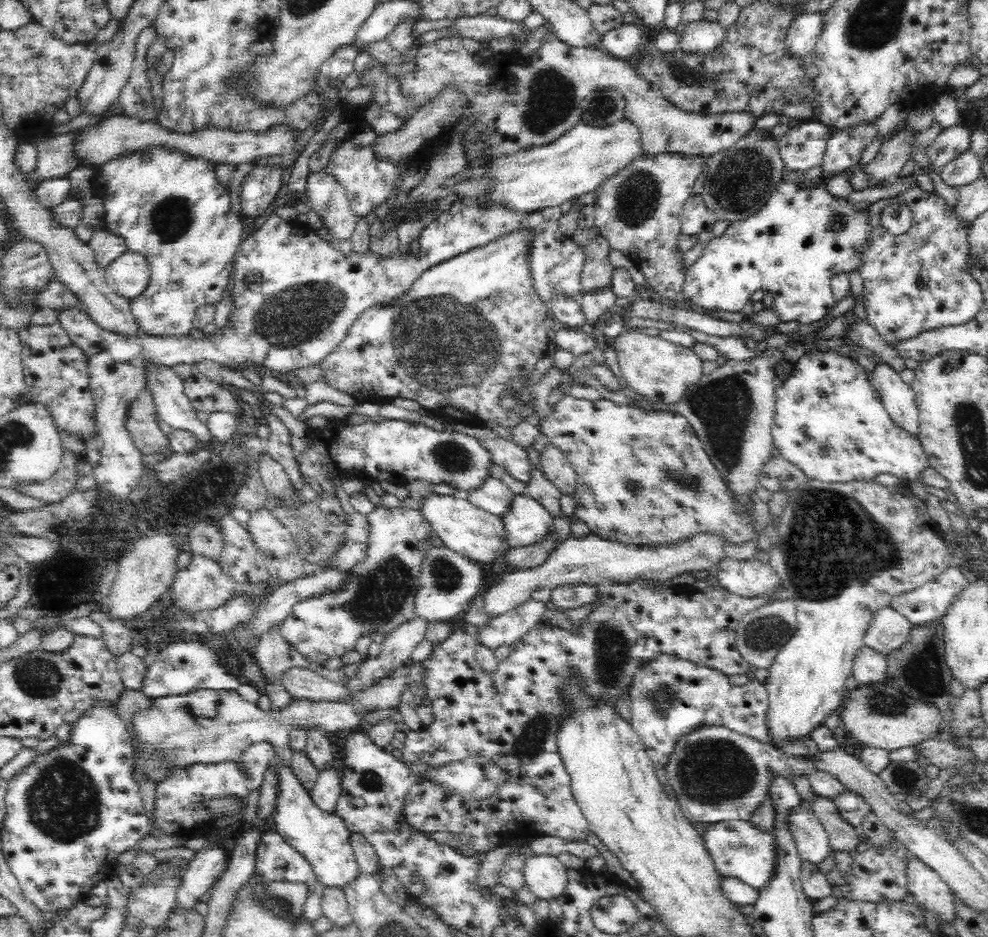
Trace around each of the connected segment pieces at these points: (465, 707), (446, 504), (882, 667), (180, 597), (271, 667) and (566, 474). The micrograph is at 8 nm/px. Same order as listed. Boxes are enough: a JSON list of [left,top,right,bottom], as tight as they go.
[[401,576,763,852],[420,493,512,564],[852,645,886,685],[171,553,238,611],[253,622,308,676],[540,443,577,496]]

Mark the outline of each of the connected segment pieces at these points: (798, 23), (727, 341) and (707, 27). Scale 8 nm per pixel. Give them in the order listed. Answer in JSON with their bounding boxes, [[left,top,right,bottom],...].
[[786,14,823,60],[651,314,761,360],[680,20,727,56]]

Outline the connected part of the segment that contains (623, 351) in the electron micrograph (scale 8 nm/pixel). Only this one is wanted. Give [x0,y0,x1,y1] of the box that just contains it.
[612,330,704,404]

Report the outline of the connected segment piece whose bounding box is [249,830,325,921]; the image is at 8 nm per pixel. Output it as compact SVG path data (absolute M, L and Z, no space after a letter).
M275 830L268 831L259 838L256 850L254 850L254 870L250 872L249 880L251 882L278 882L278 880L304 882L308 886L304 918L315 921L322 916L321 904L325 895L325 888L318 882L307 858L290 843L287 843L285 838Z

